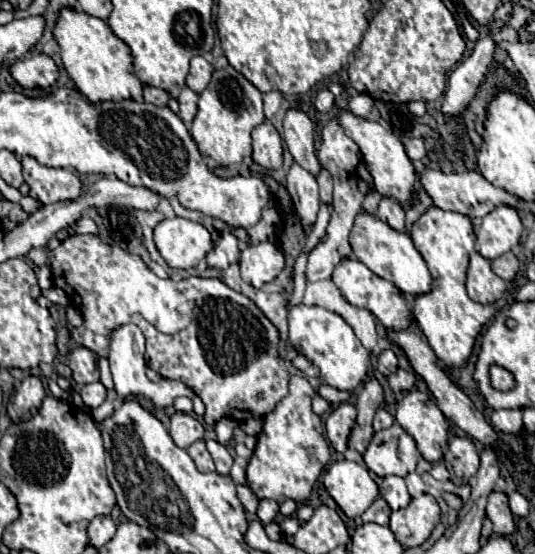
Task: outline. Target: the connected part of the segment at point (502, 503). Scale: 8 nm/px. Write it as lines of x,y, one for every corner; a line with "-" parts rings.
492,493
488,497
486,515
492,521
496,535
508,537
516,530
514,515
512,515
512,511
508,507
508,497
504,493

